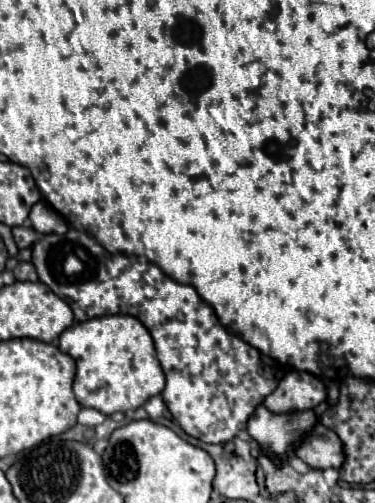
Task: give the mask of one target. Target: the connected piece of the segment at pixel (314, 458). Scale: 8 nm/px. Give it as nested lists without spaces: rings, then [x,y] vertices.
[[[317,424],[313,434],[307,434],[303,444],[295,450],[297,458],[317,470],[325,468],[341,468],[343,464],[343,442],[335,432]]]

